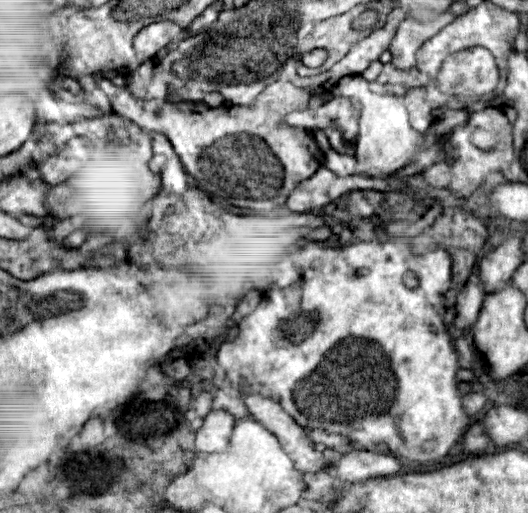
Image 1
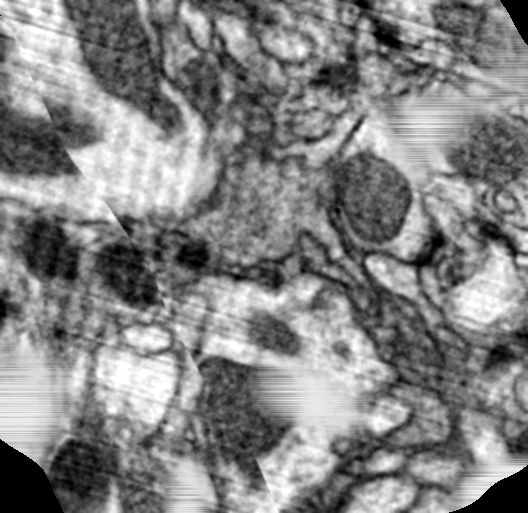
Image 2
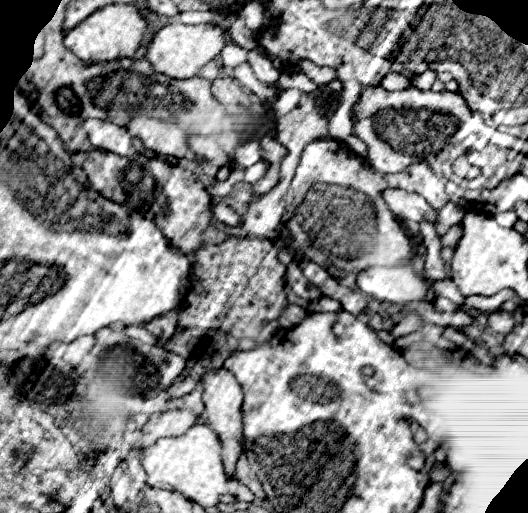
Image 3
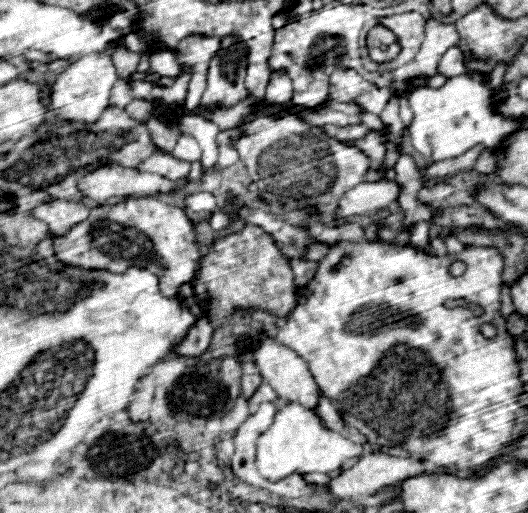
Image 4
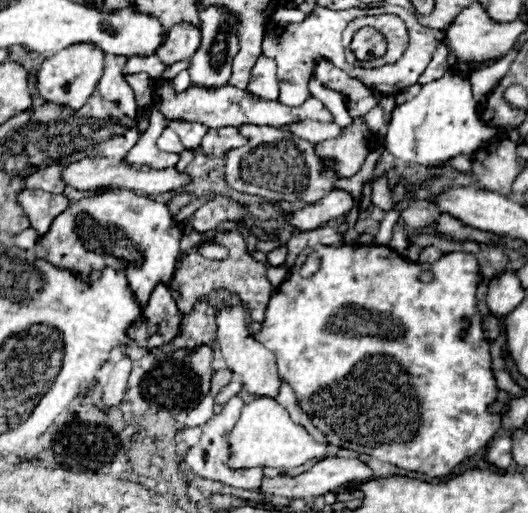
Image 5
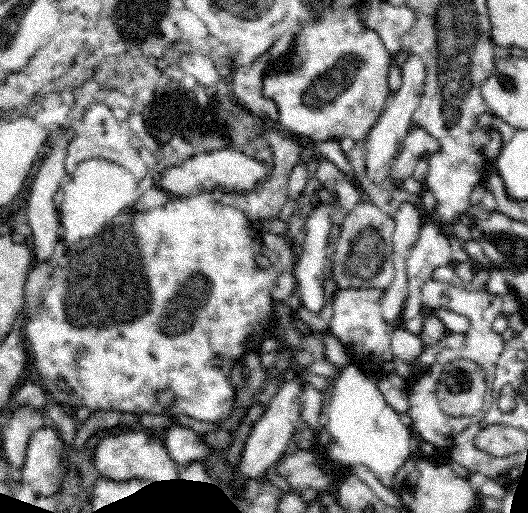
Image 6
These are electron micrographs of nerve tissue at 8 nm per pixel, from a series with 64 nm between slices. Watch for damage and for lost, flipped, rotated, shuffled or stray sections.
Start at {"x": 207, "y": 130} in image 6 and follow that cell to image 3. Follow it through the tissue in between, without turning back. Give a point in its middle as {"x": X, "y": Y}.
{"x": 134, "y": 368}

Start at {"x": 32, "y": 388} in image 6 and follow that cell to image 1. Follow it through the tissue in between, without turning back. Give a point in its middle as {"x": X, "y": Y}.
{"x": 475, "y": 438}

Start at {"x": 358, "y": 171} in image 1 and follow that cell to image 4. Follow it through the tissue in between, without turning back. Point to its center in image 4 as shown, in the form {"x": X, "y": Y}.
{"x": 448, "y": 122}

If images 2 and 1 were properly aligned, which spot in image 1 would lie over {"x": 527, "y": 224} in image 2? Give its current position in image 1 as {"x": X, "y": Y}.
{"x": 343, "y": 50}

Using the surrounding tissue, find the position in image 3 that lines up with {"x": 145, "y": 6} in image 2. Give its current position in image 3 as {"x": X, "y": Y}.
{"x": 56, "y": 139}

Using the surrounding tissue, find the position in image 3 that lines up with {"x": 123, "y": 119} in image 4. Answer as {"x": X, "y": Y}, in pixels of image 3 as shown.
{"x": 210, "y": 91}

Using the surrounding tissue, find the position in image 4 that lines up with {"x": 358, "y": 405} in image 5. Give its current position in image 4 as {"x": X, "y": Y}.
{"x": 390, "y": 401}

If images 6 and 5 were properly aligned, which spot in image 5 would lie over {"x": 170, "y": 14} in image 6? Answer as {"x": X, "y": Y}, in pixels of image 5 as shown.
{"x": 78, "y": 413}

